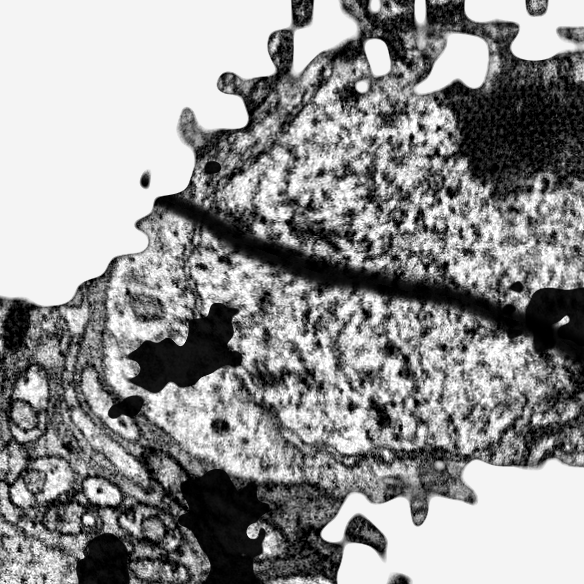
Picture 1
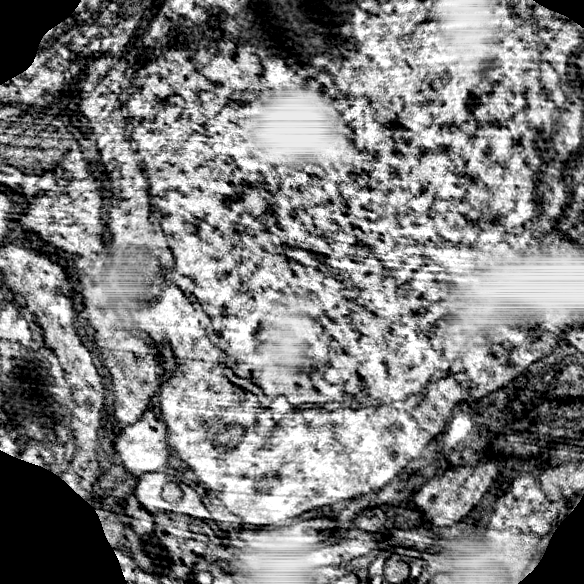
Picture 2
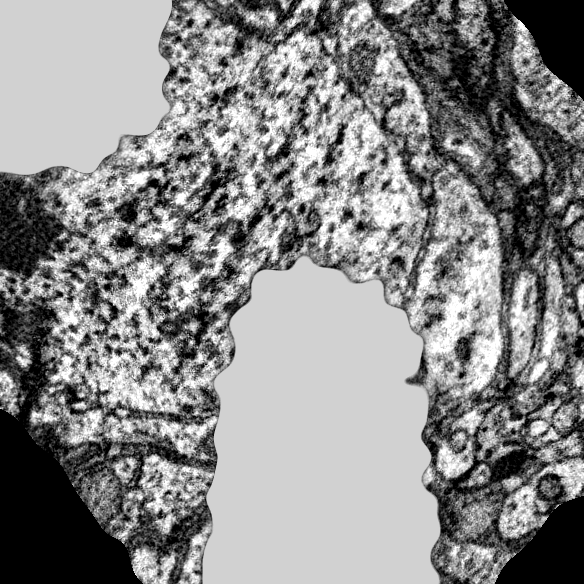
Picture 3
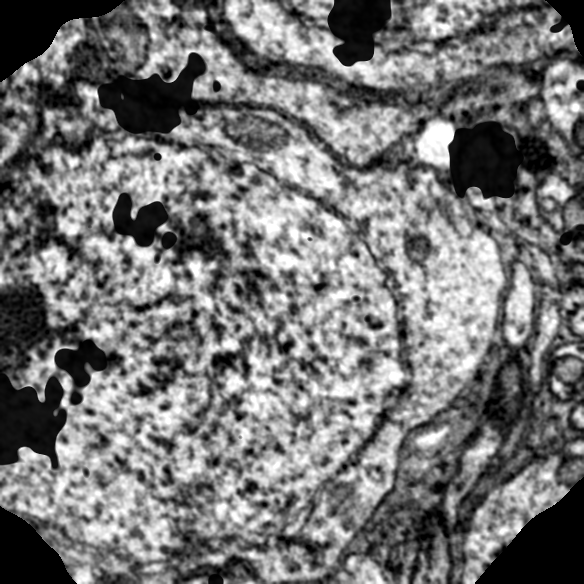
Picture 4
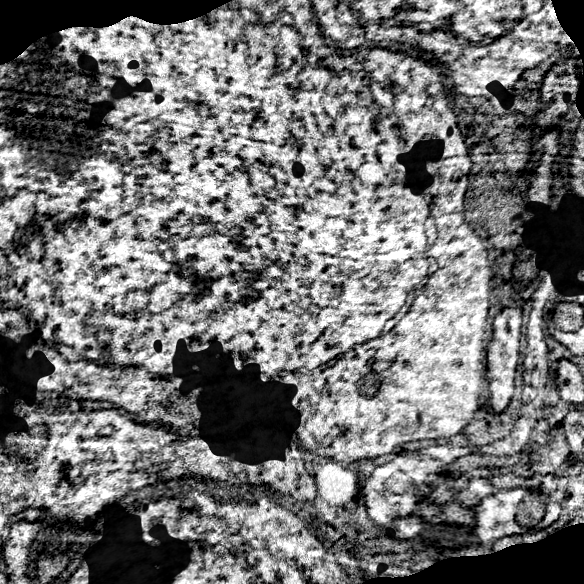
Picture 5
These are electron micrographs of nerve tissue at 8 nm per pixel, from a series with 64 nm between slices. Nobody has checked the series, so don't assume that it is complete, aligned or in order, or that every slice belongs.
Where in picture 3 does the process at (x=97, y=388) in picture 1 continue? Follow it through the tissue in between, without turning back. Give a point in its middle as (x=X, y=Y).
(x=521, y=322)

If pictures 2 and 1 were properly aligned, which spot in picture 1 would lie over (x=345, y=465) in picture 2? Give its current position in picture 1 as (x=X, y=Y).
(x=204, y=418)

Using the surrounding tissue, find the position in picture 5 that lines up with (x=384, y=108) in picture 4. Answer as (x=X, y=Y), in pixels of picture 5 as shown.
(x=288, y=485)

